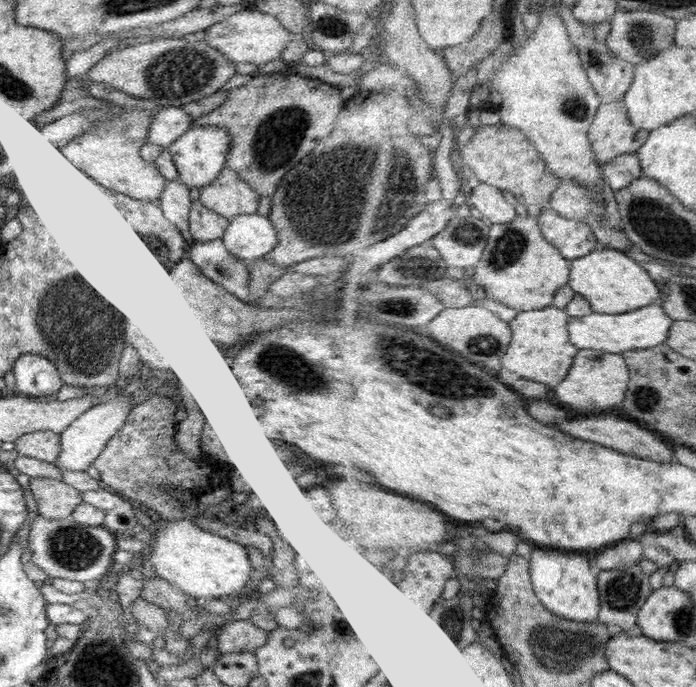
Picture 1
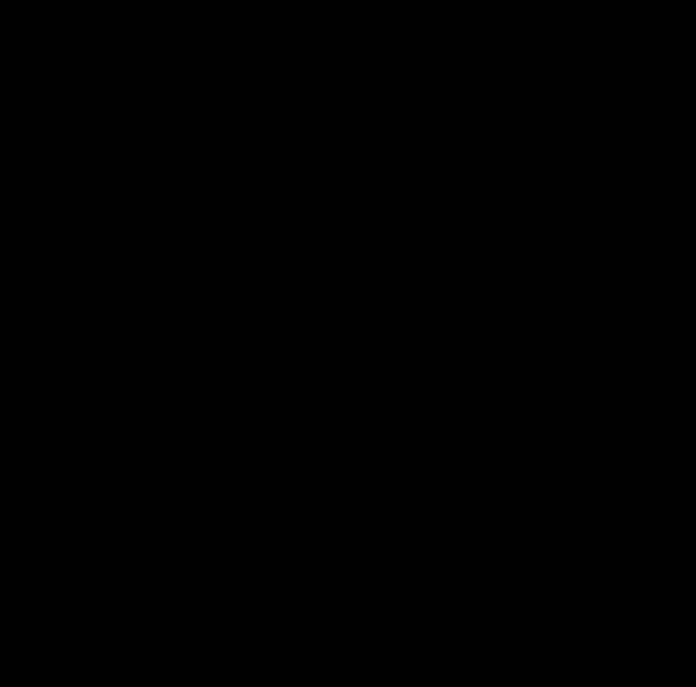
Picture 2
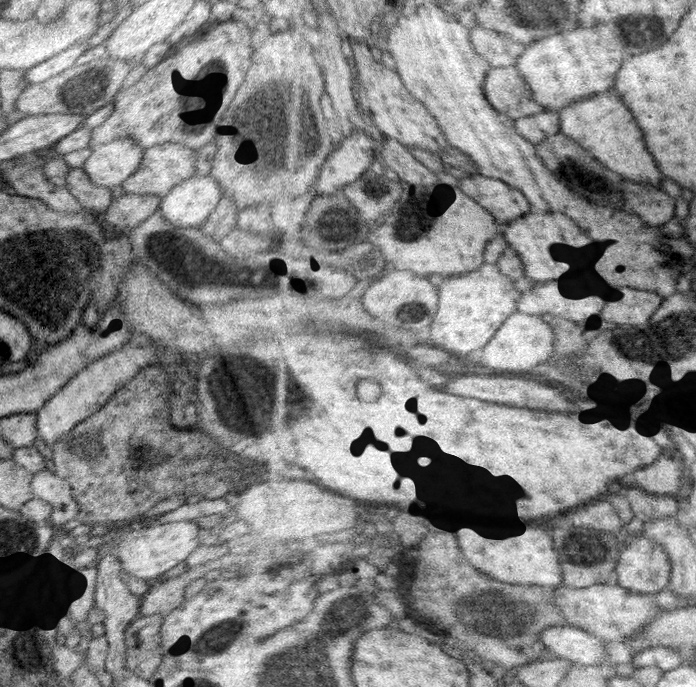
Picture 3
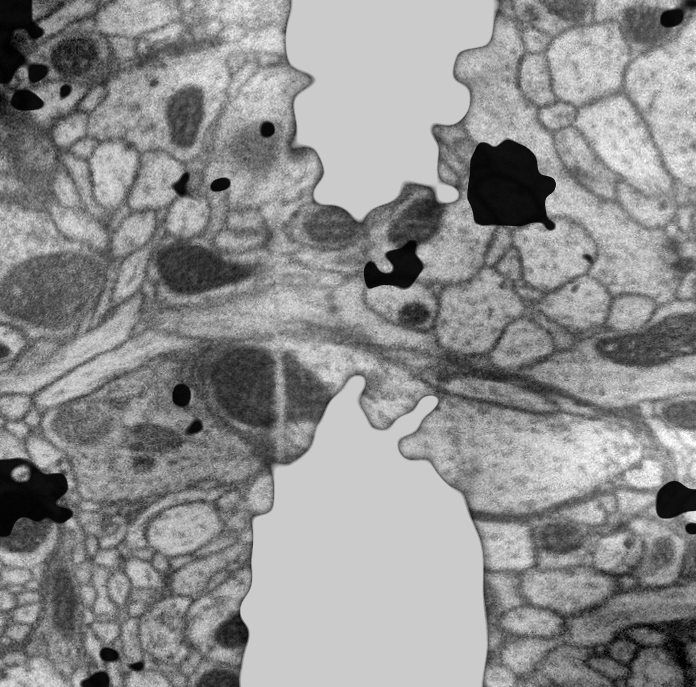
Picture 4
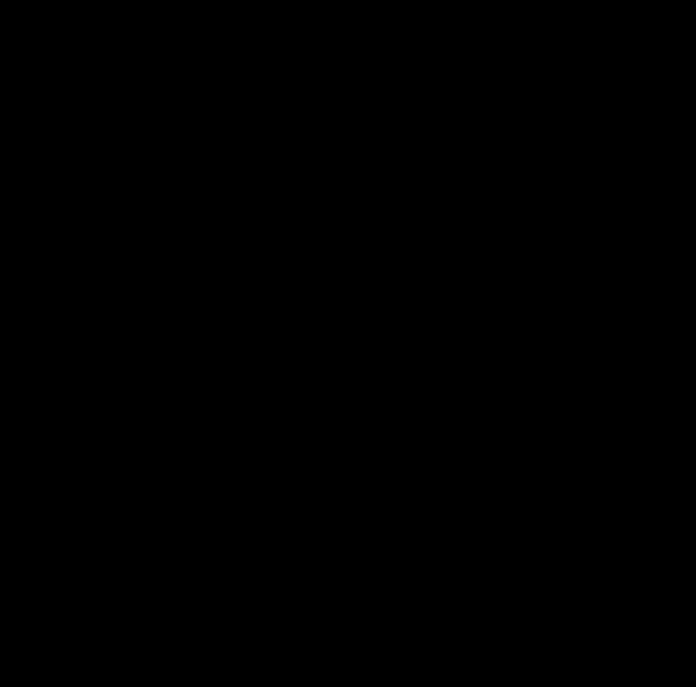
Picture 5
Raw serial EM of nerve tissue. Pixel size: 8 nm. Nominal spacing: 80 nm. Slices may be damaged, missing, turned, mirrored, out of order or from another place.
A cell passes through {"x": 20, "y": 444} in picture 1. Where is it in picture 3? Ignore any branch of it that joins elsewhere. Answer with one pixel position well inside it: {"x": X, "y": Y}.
{"x": 20, "y": 431}

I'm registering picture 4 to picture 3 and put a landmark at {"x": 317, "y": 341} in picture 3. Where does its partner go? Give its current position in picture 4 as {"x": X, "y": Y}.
{"x": 314, "y": 331}

